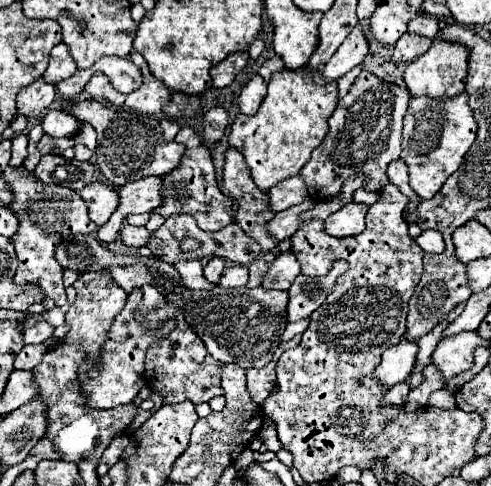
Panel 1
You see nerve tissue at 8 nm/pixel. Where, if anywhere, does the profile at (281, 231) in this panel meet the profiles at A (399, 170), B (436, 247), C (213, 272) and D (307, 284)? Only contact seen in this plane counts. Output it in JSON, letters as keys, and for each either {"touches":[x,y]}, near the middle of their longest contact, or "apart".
{"A":"apart","B":"apart","C":"apart","D":"apart"}

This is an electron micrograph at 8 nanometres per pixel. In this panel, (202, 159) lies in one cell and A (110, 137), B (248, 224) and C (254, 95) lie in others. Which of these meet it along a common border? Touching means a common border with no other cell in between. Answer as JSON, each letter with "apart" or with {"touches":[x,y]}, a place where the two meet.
{"A":{"touches":[178,164]},"B":{"touches":[233,203]},"C":"apart"}

